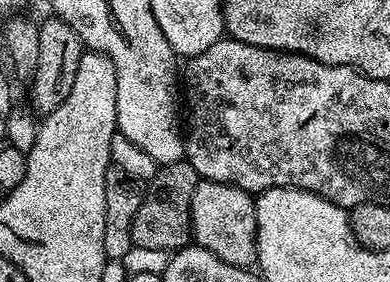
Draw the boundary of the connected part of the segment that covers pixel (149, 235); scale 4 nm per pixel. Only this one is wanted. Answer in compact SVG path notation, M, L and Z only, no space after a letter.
M186 161L163 164L156 175L147 180L142 205L138 205L138 213L134 213L132 245L138 249L158 249L169 253L189 246L192 239L190 201L200 180L201 177L194 165Z

